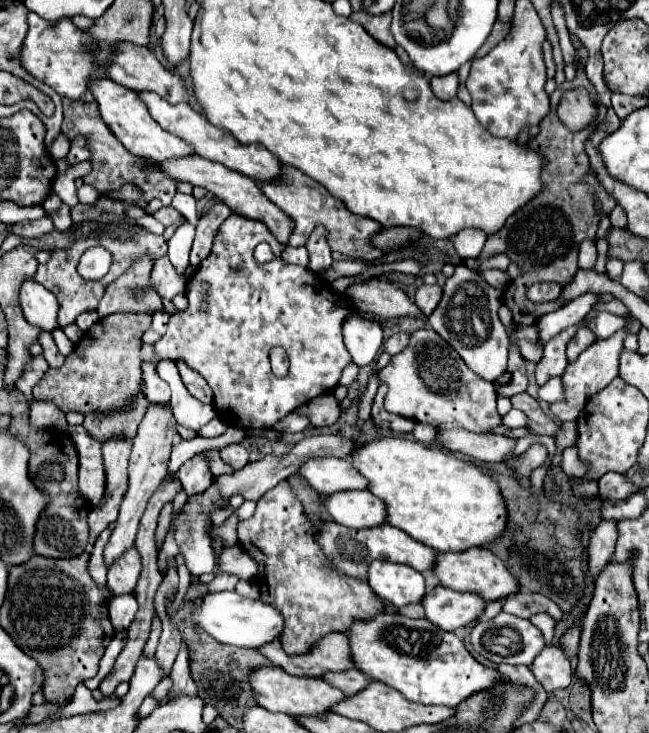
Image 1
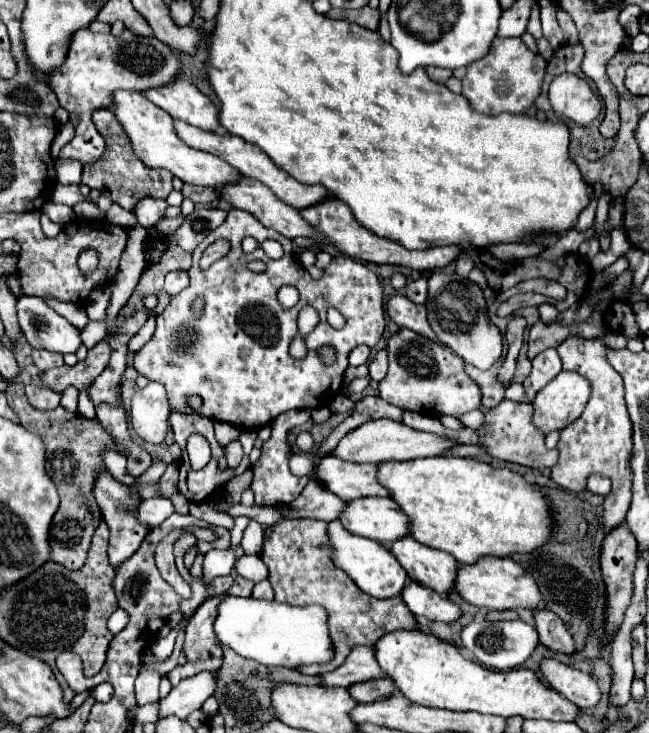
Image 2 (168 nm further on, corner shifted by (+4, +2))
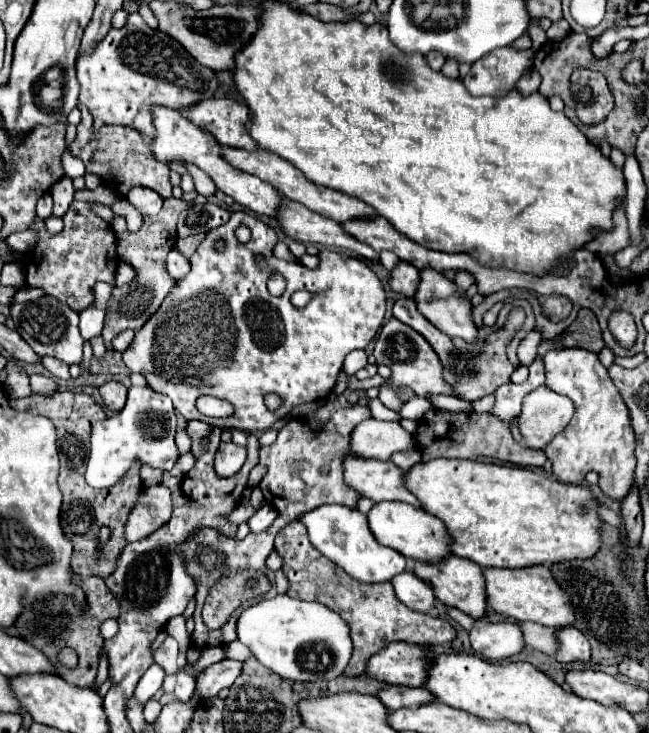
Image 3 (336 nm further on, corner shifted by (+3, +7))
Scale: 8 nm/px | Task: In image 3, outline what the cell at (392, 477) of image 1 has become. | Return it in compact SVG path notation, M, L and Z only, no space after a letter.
M434 459L426 465L416 463L404 475L406 487L420 499L422 507L438 515L452 535L452 553L472 559L480 567L508 567L524 569L530 565L556 565L572 559L592 559L602 543L602 517L598 515L598 499L584 485L568 485L556 479L544 477L530 469L518 469L508 465L492 465L480 461L454 461Z

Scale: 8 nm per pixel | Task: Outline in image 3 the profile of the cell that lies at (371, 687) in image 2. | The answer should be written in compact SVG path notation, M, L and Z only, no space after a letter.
M384 687L382 693L378 693L378 699L390 709L402 709L402 707L420 707L434 701L434 695L428 689L414 689L414 687Z

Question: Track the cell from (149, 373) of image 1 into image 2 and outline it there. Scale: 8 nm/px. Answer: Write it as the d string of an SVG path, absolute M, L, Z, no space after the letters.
M149 382L143 390L133 396L131 402L131 424L135 432L153 444L163 442L165 432L169 428L169 400L165 386L159 382Z

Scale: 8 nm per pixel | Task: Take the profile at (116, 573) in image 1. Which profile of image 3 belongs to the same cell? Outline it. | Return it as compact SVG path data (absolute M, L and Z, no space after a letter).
M164 485L144 487L138 505L132 509L126 525L126 541L136 541L142 537L148 537L162 525L166 525L172 517L172 499L170 489Z

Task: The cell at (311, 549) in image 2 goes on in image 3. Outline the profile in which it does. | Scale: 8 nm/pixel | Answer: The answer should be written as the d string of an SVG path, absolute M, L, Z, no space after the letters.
M294 521L280 531L276 535L274 547L282 555L282 571L290 579L288 595L302 601L318 601L348 621L354 643L354 655L350 659L350 665L346 667L346 675L364 675L368 659L392 641L442 645L452 643L456 639L456 629L448 621L432 617L428 613L412 611L406 605L402 605L394 597L394 589L390 583L360 583L346 575L344 569L338 569L328 557L324 557L314 545L310 545L306 527L300 521Z

